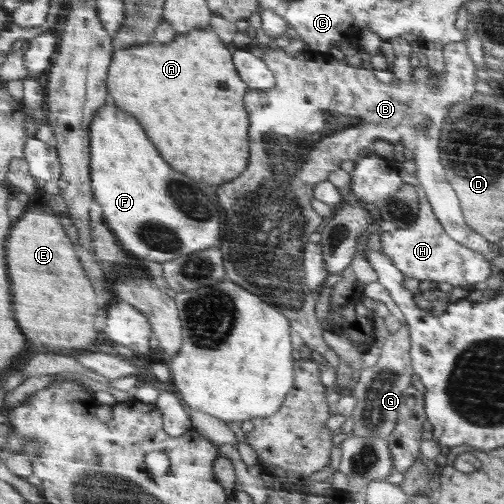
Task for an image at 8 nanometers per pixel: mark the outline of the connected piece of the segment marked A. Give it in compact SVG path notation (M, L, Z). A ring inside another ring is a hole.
M211 28L194 30L188 34L179 34L177 39L171 43L154 43L152 41L145 45L128 46L126 49L121 48L116 51L114 62L111 64L108 83L111 100L120 108L132 112L134 116L138 116L138 120L142 120L142 124L144 124L146 132L150 132L150 138L154 140L154 144L158 144L158 148L162 148L162 154L166 156L166 160L170 160L170 164L174 164L174 168L178 168L180 172L186 172L190 178L204 180L208 184L226 184L226 182L236 180L242 174L242 170L246 168L246 164L248 164L248 112L244 110L242 96L250 88L242 80L241 73L235 63L235 48L226 44L226 41L216 31Z

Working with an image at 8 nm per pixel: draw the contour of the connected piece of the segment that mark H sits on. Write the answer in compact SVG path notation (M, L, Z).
M426 198L419 204L418 216L410 226L393 232L384 231L379 235L381 251L393 260L404 277L416 278L419 281L448 282L452 286L468 286L485 282L486 276L490 276L491 262L486 262L480 252L450 237L442 228Z

